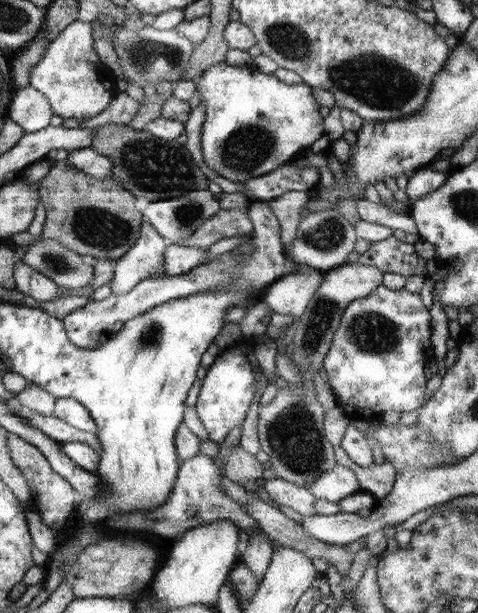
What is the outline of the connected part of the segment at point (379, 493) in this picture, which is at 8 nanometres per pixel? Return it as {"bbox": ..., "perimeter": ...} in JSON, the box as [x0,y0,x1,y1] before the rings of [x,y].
{"bbox":[334,446,398,502],"perimeter":[[[340,446],[334,448],[335,460],[355,473],[361,489],[370,493],[378,502],[390,494],[398,473],[389,461],[385,461],[381,465],[373,464],[370,467],[360,467]]]}

